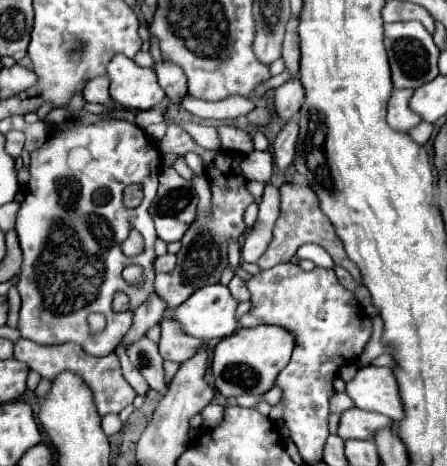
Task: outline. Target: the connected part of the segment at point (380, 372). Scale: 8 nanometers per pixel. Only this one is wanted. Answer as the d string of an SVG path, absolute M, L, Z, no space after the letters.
M361 367L347 383L347 395L363 411L379 411L393 421L405 417L395 373L387 367Z

